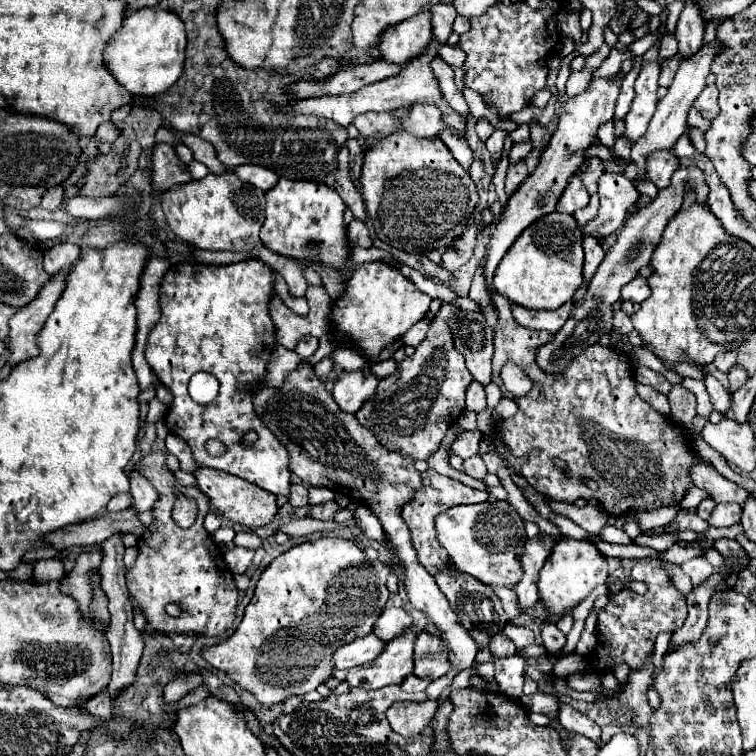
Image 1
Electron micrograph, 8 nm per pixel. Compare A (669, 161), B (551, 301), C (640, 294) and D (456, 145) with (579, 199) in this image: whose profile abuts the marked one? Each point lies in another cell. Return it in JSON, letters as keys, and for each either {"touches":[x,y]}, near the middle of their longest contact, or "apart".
{"A":"apart","B":{"touches":[564,212]},"C":"apart","D":"apart"}

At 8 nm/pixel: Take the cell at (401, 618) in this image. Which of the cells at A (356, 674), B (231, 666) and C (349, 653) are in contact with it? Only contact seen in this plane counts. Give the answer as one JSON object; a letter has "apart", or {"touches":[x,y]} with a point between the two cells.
{"A":{"touches":[400,634]},"B":{"touches":[376,620]},"C":{"touches":[380,637]}}

